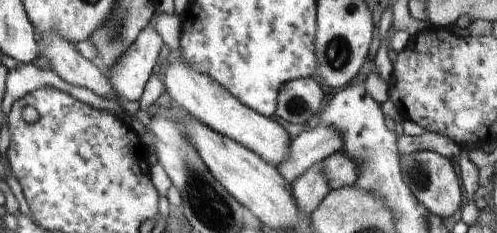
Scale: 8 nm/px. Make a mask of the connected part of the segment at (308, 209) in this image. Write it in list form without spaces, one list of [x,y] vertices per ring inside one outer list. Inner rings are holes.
[[[320,162],[310,166],[304,174],[291,183],[291,186],[298,208],[308,217],[331,191],[326,178],[320,172]]]

